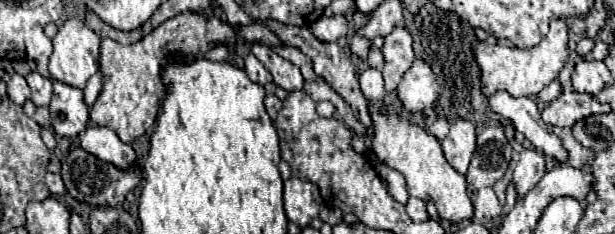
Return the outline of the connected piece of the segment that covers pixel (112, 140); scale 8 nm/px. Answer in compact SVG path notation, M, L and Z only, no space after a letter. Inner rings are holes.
M89 126L85 132L79 134L79 140L81 140L81 148L91 152L93 156L105 160L105 162L111 162L115 164L117 168L129 168L135 164L137 160L137 154L135 150L121 142L119 136L109 130L109 128L103 128L103 126Z

